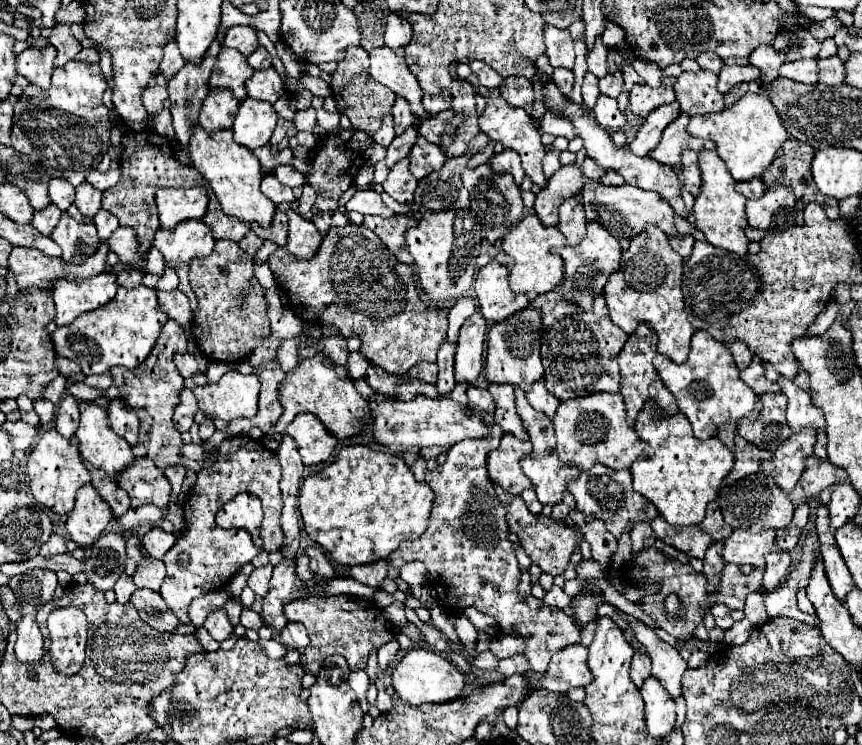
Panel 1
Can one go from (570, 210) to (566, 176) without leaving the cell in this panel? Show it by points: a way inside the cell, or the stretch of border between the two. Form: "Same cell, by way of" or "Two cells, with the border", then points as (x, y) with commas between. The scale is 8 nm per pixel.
Two cells, with the border (557, 227), (557, 223), (559, 223), (559, 207), (562, 205), (562, 202), (565, 202), (572, 194), (575, 194), (578, 190), (581, 190)

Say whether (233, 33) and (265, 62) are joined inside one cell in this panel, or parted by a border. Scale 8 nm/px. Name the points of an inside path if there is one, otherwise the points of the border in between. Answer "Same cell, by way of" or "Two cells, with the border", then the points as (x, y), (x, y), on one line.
Two cells, with the border (247, 57), (250, 56), (252, 52), (255, 52), (256, 48), (258, 48), (259, 45)

